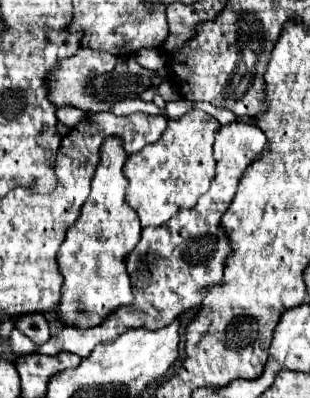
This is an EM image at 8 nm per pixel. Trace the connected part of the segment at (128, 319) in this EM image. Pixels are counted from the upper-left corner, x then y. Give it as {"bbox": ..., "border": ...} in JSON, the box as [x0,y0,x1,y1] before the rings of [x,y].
{"bbox":[38,122,266,358],"border":[[[234,122],[234,124],[222,126],[214,142],[216,178],[210,190],[198,200],[194,208],[182,210],[178,216],[174,216],[172,232],[170,228],[156,228],[156,232],[142,230],[140,242],[136,244],[134,252],[130,252],[130,256],[126,258],[134,302],[130,306],[122,306],[114,310],[98,326],[90,326],[90,328],[62,326],[62,330],[56,336],[52,336],[48,342],[44,342],[38,348],[38,352],[54,356],[62,350],[68,350],[86,358],[98,342],[116,340],[118,334],[126,332],[126,328],[138,328],[138,326],[144,326],[150,330],[162,328],[174,322],[180,314],[200,308],[204,296],[208,294],[208,288],[222,284],[224,280],[222,270],[228,256],[232,254],[230,236],[220,226],[220,218],[230,206],[230,200],[234,198],[234,192],[244,172],[254,160],[258,160],[266,142],[264,132],[256,124]]]}

